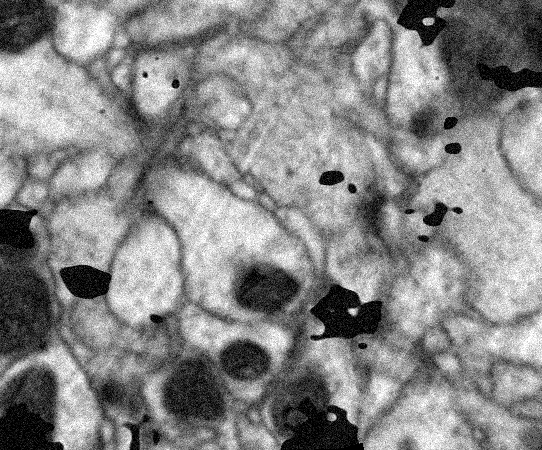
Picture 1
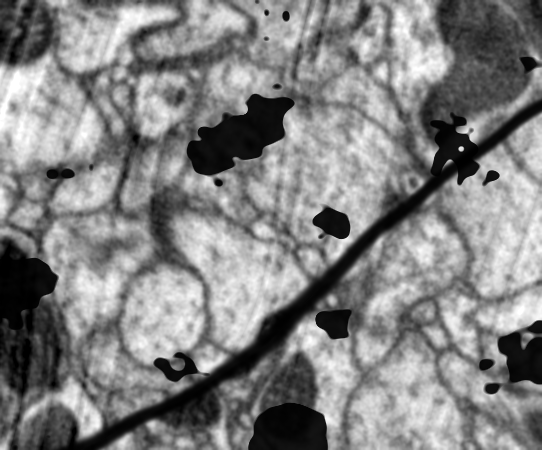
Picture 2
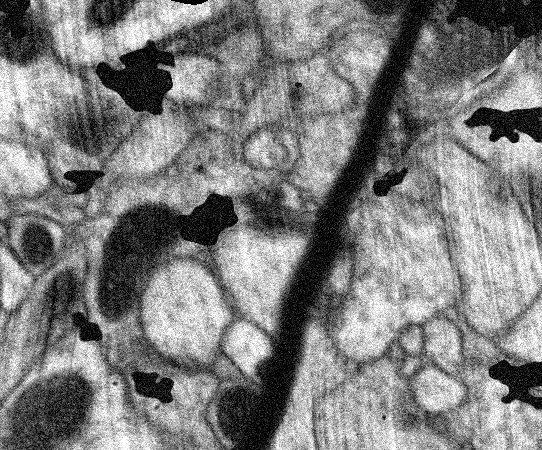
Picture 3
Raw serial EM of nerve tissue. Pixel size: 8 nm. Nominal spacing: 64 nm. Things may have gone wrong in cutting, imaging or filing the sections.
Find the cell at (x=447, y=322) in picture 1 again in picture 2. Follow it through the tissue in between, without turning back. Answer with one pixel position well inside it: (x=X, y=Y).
(x=451, y=309)

